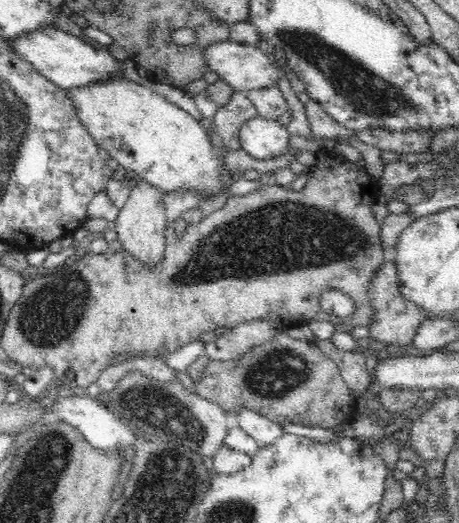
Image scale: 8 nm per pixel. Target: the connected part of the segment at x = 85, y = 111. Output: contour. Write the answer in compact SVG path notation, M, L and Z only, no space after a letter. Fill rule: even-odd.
M116 78L70 89L68 97L96 144L127 171L135 172L162 192L188 189L196 191L201 200L238 180L238 174L225 172L223 157L212 147L210 132L200 121L142 84Z

